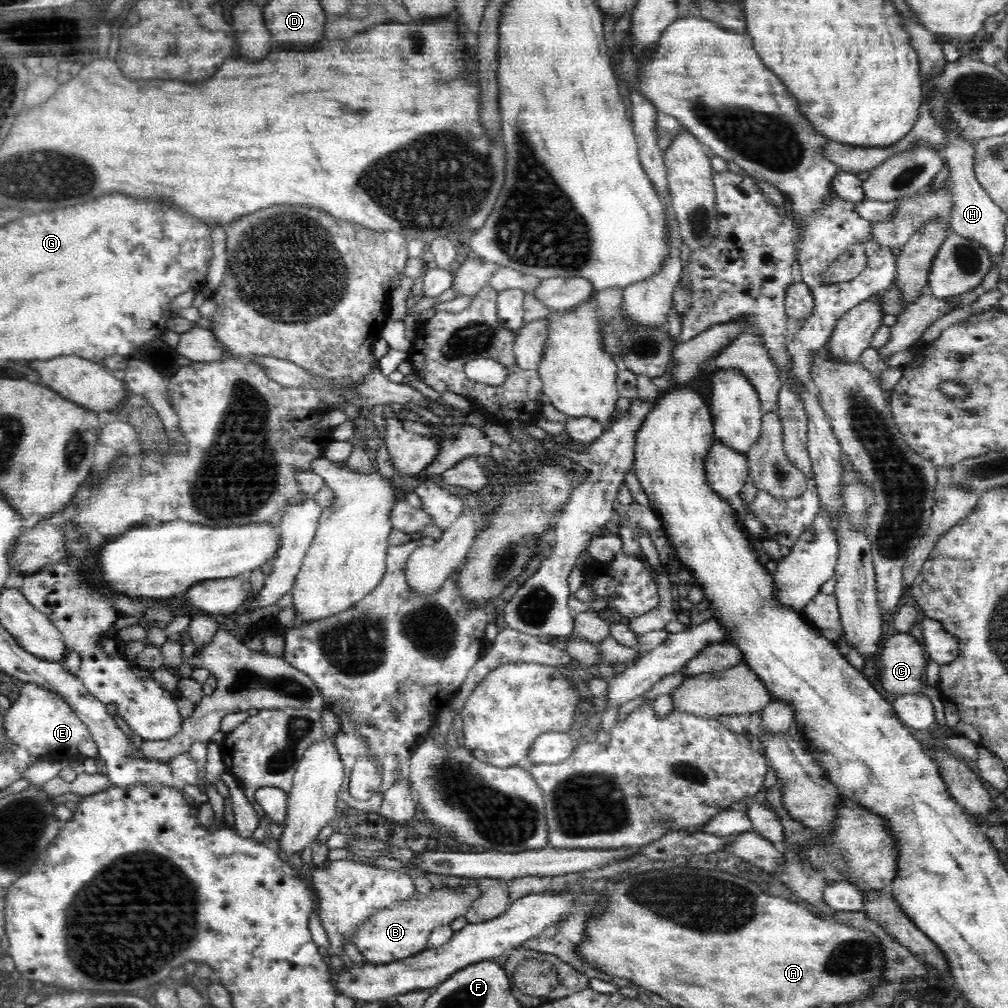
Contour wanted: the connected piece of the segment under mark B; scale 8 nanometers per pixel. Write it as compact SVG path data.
M480 884L464 886L462 890L454 890L450 886L448 890L434 890L428 894L416 892L414 896L407 897L406 901L395 902L386 909L371 914L358 929L352 938L354 944L368 960L369 964L386 964L408 959L427 949L428 934L440 926L450 924L454 918L462 918L464 912L470 910L474 900L481 895Z

